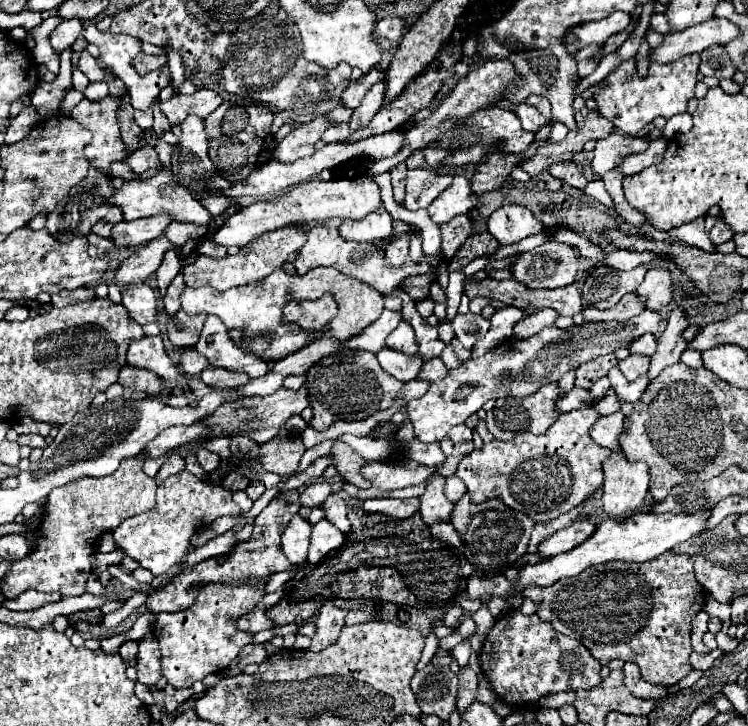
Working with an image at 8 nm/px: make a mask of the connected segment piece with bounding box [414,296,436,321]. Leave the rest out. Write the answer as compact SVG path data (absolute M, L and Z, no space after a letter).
M426 296L426 298L422 298L422 300L416 300L414 304L416 304L416 308L422 318L427 321L428 316L430 316L430 314L433 314L436 302L432 300L432 296Z

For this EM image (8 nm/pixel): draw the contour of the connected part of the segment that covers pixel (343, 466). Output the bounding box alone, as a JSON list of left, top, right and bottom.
[328,438,372,488]

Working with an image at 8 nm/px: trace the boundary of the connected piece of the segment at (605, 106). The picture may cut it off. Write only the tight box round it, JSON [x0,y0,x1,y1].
[594,54,700,136]

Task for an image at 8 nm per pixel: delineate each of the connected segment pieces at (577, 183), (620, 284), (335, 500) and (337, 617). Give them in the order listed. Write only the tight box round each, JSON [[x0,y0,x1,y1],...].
[[548,162,588,190],[582,266,646,308],[326,496,350,534],[310,602,346,652]]

